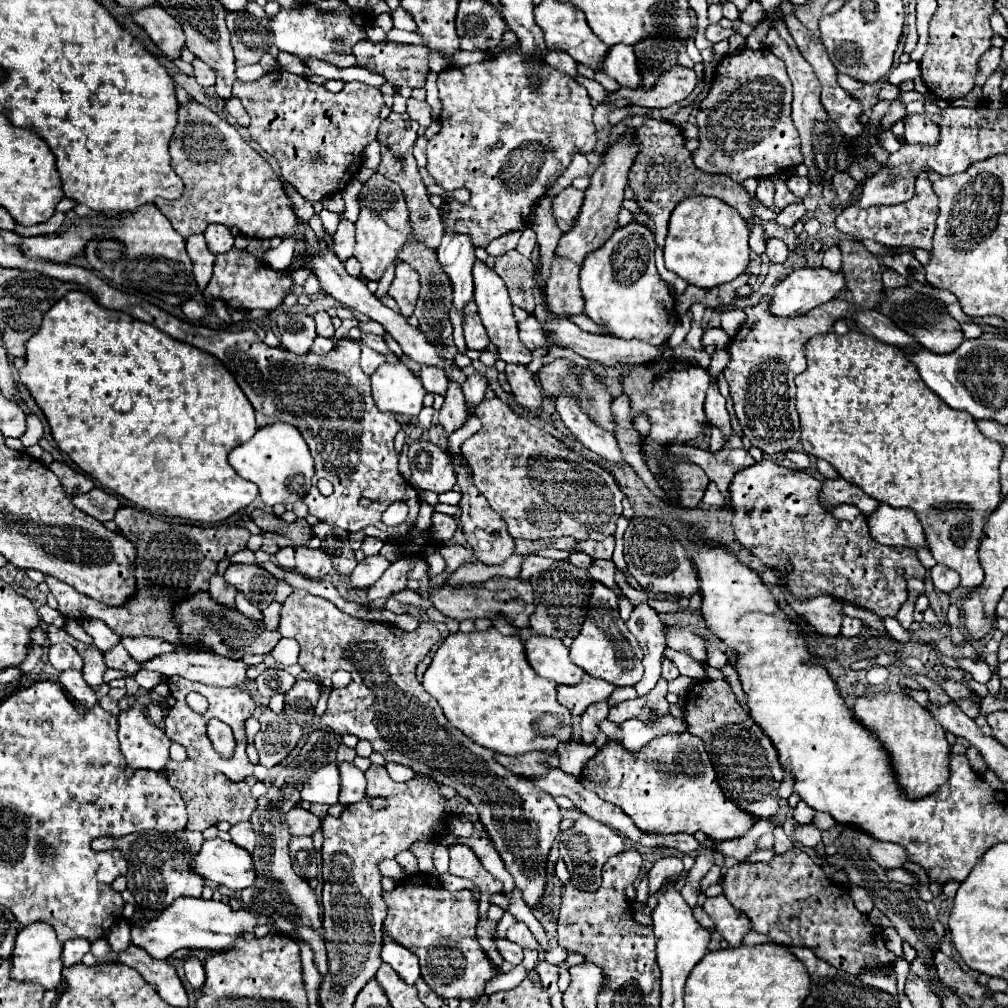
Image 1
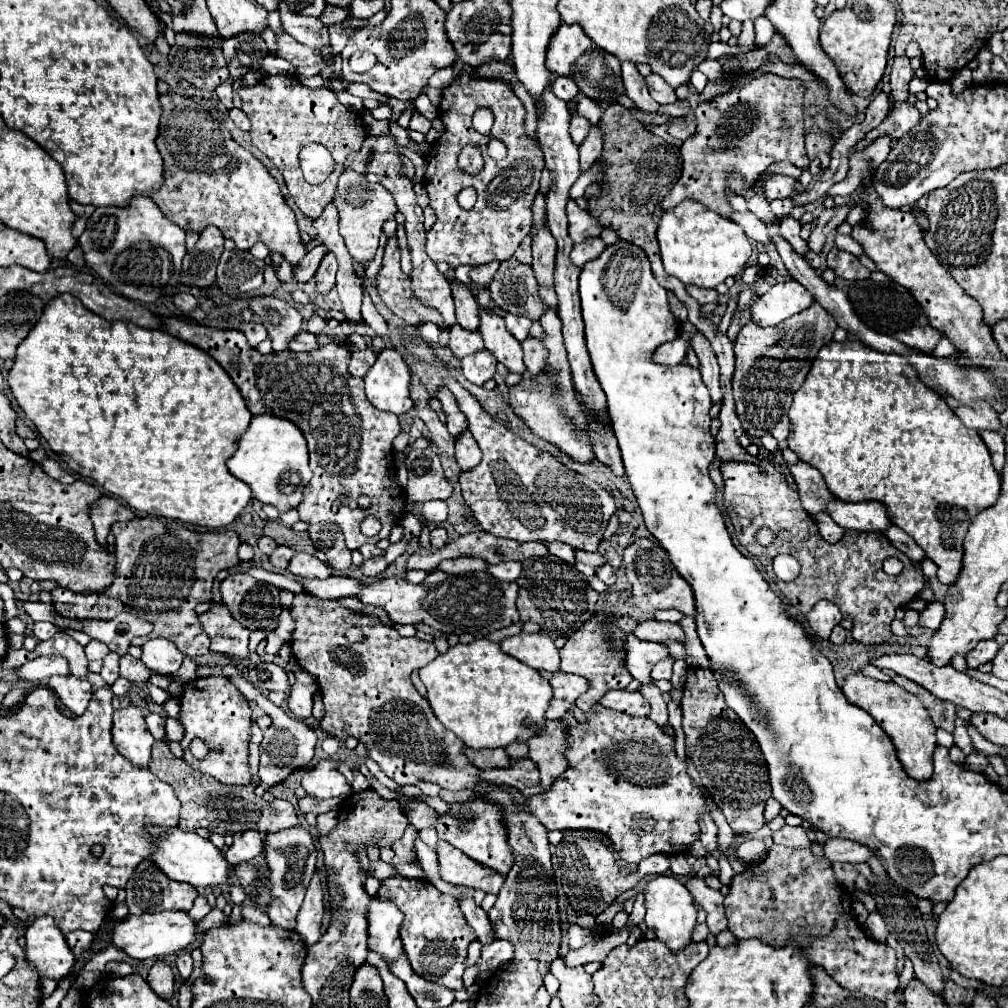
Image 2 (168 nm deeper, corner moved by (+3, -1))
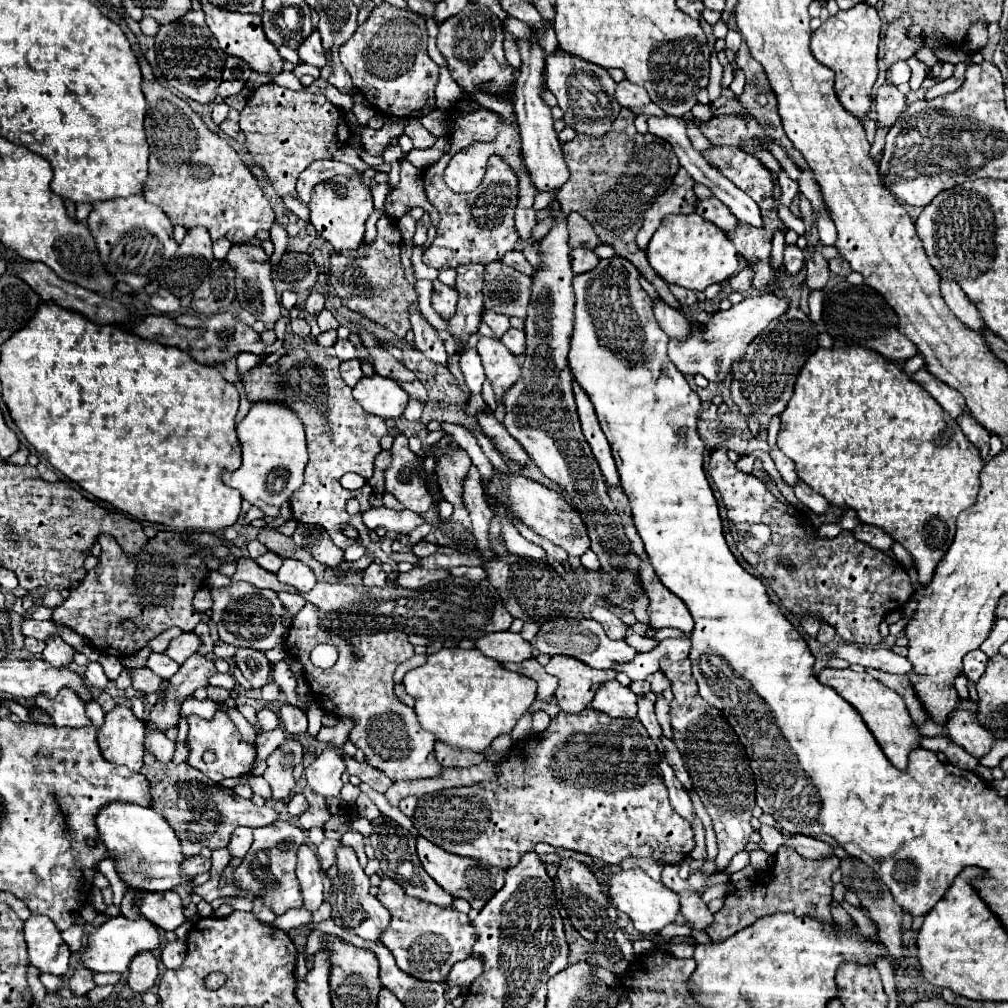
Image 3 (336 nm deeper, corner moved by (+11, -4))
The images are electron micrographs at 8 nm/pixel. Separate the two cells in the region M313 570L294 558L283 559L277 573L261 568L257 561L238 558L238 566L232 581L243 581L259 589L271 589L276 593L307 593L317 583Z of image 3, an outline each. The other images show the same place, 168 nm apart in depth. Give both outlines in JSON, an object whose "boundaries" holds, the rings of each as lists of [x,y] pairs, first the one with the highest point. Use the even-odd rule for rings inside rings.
{"boundaries":[[[[238,558],[238,566],[235,575],[232,576],[232,581],[243,581],[252,584],[259,589],[271,589],[276,593],[288,591],[298,593],[296,588],[288,584],[283,584],[278,580],[276,573],[266,571],[261,568],[257,561],[247,558]]],[[[294,558],[283,559],[283,563],[276,575],[283,584],[293,586],[298,593],[307,593],[317,583],[313,570]]]]}

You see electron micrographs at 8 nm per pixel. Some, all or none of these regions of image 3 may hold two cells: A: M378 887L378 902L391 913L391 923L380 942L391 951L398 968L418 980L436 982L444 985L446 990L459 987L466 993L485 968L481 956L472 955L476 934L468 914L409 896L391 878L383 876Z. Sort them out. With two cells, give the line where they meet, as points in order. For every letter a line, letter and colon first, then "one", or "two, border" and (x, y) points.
A: two, border (472, 955), (459, 960), (450, 969), (444, 985)

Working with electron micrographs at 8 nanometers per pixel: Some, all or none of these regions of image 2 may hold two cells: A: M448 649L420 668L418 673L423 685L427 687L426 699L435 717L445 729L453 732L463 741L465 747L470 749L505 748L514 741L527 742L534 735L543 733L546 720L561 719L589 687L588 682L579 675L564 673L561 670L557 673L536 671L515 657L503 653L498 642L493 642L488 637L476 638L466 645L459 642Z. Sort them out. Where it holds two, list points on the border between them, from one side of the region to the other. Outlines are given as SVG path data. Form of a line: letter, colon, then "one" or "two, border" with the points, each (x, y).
A: two, border (540, 672), (552, 690), (552, 696), (545, 711), (546, 719)

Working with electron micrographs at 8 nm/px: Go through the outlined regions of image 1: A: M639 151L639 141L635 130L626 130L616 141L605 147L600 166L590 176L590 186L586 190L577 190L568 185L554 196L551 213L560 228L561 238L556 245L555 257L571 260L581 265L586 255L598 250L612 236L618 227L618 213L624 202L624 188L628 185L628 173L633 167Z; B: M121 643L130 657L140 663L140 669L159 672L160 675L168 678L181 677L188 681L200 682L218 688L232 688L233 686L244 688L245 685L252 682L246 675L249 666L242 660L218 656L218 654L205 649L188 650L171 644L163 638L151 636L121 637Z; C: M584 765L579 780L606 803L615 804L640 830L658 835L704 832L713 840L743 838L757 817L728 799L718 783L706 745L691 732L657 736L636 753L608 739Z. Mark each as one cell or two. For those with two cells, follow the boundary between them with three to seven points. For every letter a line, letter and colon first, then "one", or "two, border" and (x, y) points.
A: two, border (584, 191), (583, 200), (573, 220), (573, 224), (563, 233)
B: two, border (178, 647), (159, 655), (140, 663)
C: one

